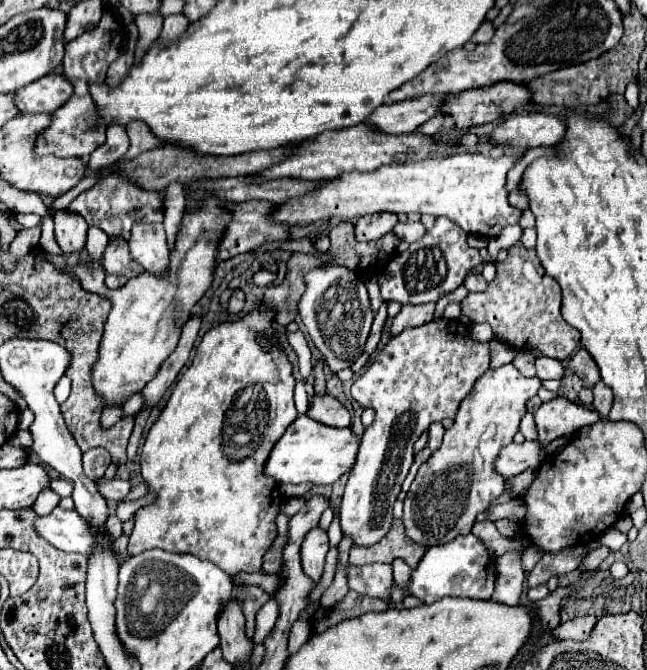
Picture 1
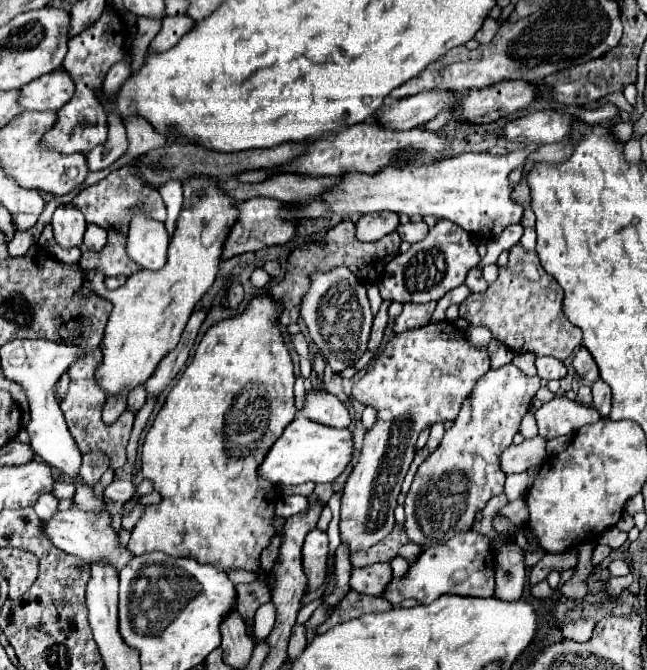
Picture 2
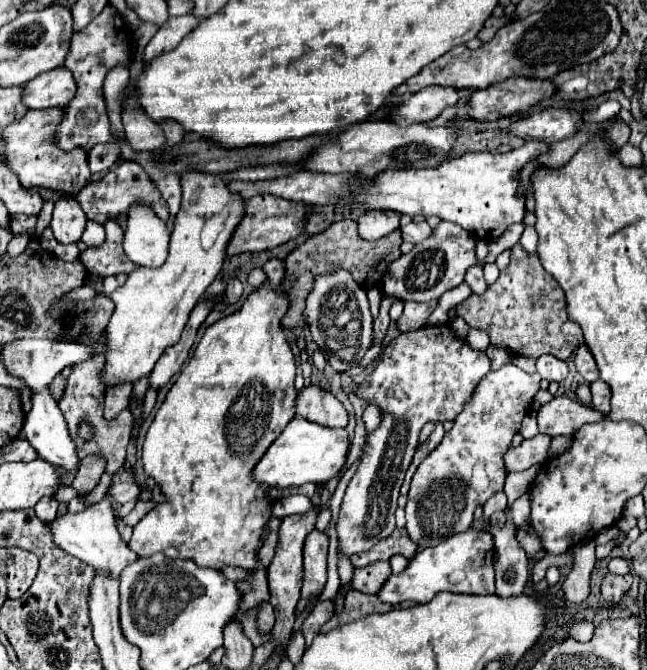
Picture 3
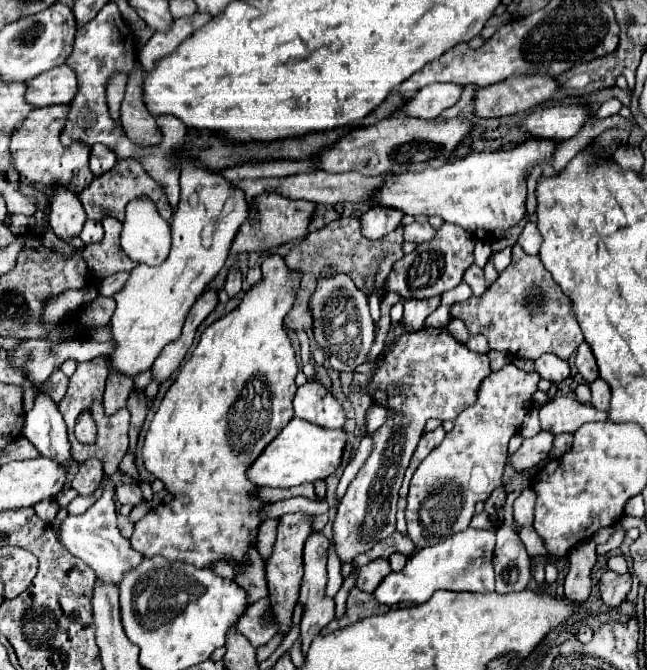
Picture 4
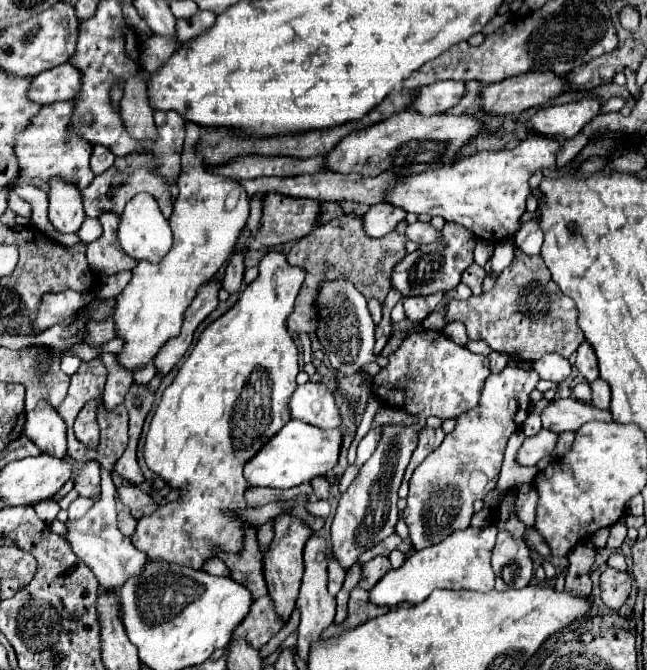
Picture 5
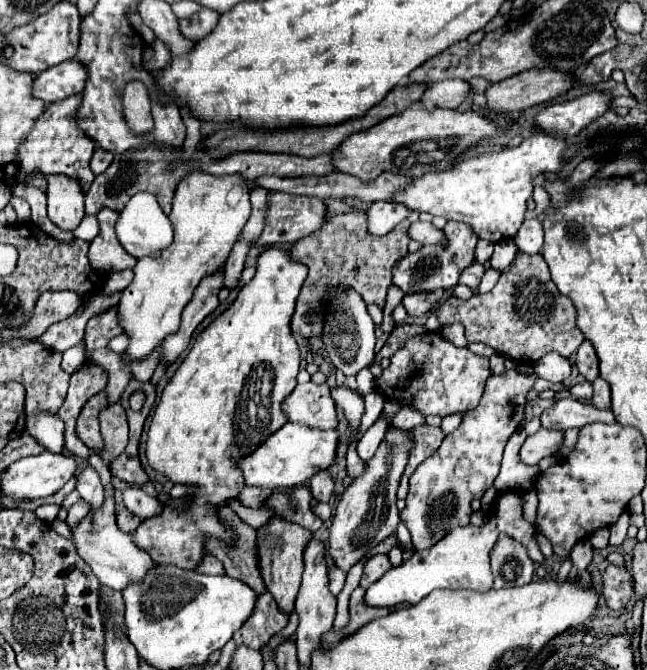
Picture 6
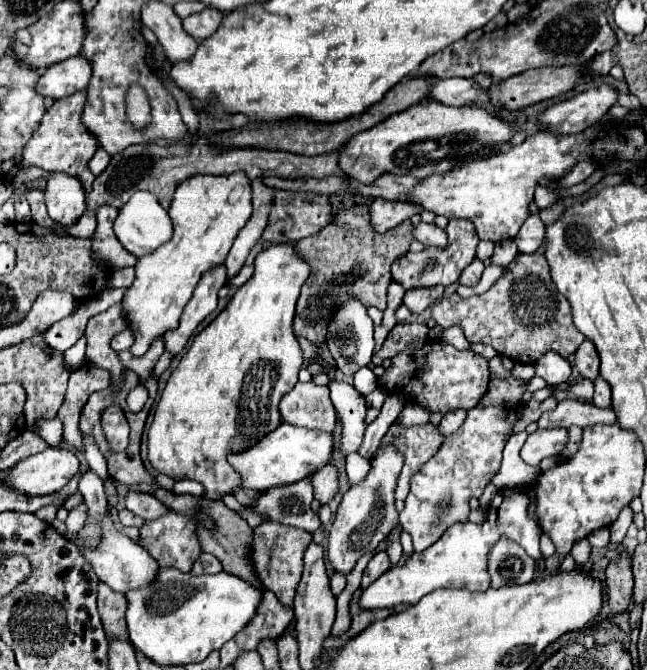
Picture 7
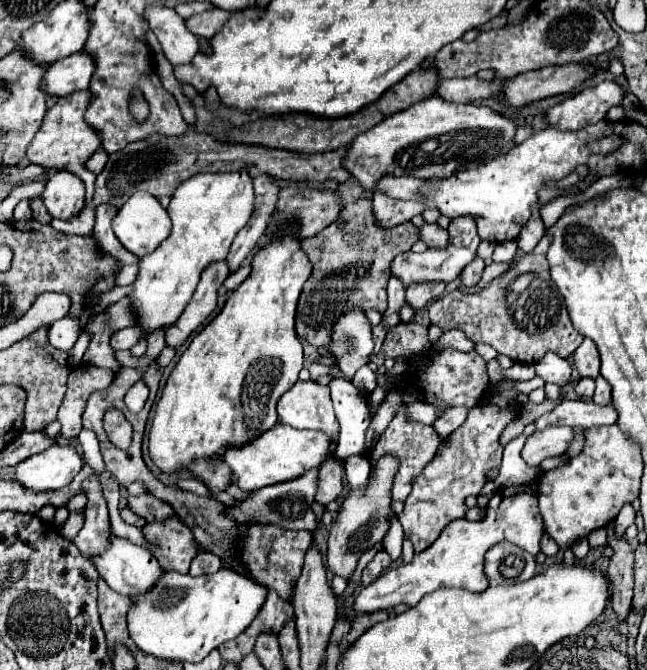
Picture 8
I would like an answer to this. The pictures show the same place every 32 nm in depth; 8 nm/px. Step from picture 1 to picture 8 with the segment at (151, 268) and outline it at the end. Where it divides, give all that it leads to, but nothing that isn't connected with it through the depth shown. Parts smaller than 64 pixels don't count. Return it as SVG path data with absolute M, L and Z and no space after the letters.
M134 194L116 212L112 222L116 238L126 250L142 258L154 252L170 234L170 218L150 194Z

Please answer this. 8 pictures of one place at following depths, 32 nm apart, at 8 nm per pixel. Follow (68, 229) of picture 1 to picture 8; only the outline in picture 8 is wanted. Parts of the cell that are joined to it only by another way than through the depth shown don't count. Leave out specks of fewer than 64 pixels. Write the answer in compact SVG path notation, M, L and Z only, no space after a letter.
M56 172L44 192L42 202L52 218L70 218L84 208L84 186L76 174Z

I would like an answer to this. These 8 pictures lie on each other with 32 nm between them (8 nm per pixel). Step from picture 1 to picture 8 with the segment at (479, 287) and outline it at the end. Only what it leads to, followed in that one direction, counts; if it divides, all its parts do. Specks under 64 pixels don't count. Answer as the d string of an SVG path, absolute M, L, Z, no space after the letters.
M474 258L464 270L462 270L462 284L464 286L476 286L482 278L482 270L484 270L484 260L482 258Z

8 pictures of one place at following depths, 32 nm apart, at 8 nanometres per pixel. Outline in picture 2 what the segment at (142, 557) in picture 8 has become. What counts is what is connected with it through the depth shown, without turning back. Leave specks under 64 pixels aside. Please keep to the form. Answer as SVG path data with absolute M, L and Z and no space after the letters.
M106 504L98 514L82 514L80 510L56 512L50 520L42 522L42 526L56 548L60 548L68 554L80 556L88 564L110 564L116 572L120 572L122 566L126 566L126 562L130 562L130 558L134 558L134 554L130 554L128 548L120 546L118 532L112 528L112 516L110 516L110 510Z

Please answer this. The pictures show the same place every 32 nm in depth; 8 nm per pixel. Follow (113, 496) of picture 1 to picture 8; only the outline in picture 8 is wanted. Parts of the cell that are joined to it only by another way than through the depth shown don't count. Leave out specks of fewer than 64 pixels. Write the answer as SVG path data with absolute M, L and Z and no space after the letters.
M144 494L144 496L130 496L128 498L128 506L140 514L142 518L146 518L146 522L162 522L174 516L174 508L168 502L162 502L160 498L152 496L152 494Z

